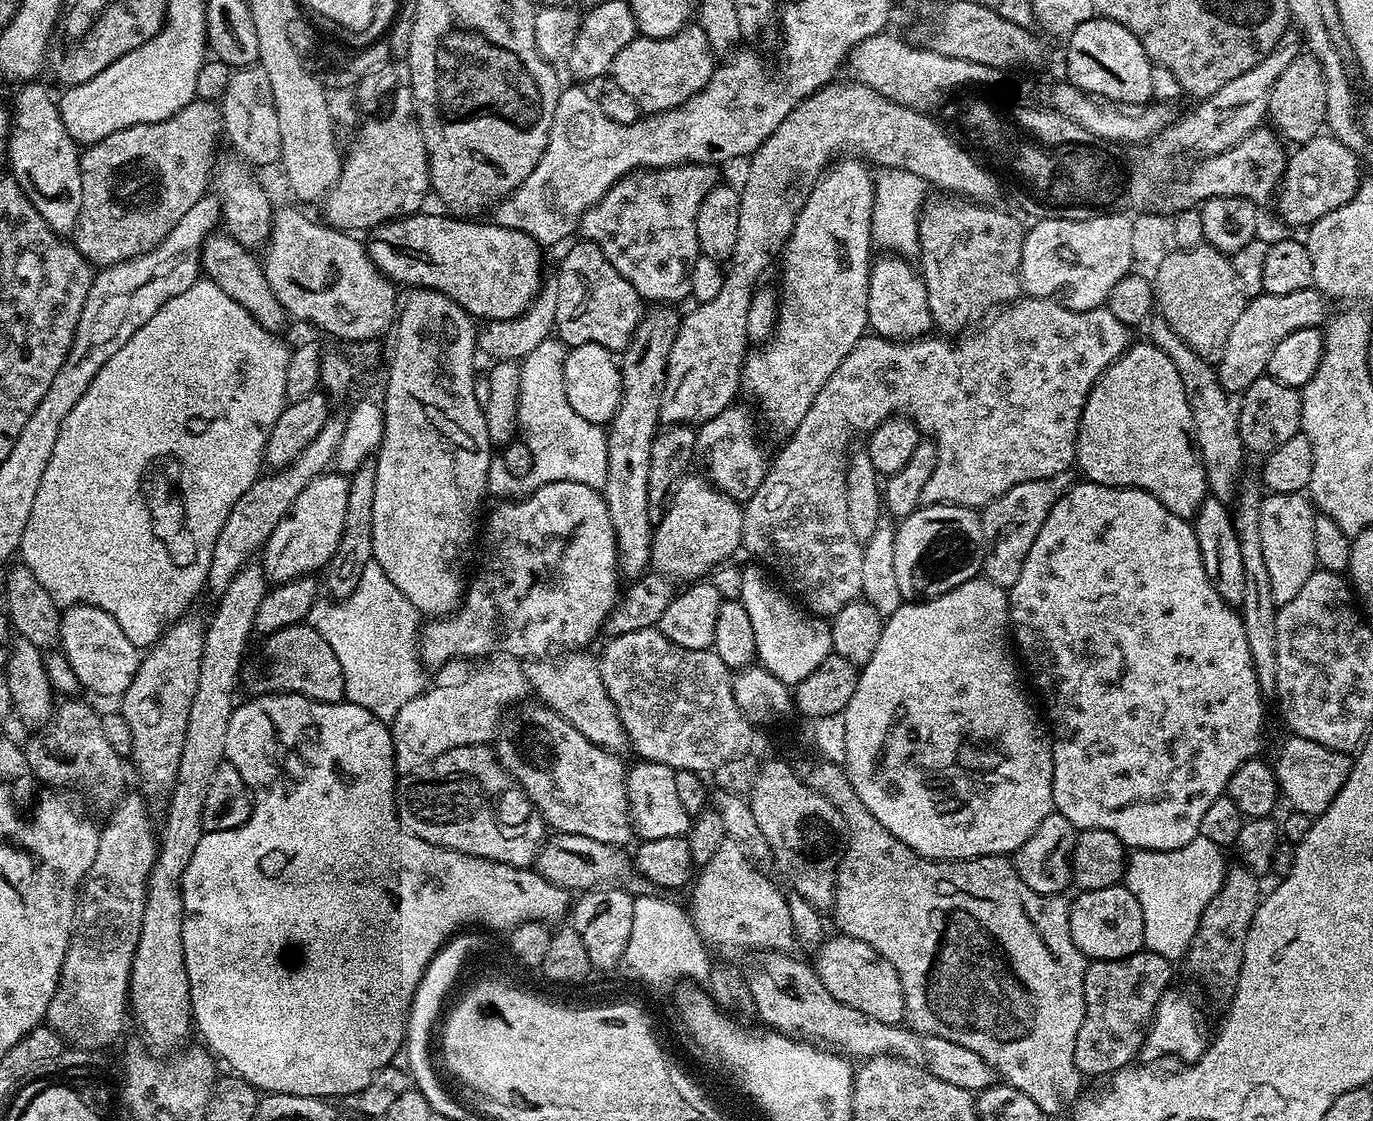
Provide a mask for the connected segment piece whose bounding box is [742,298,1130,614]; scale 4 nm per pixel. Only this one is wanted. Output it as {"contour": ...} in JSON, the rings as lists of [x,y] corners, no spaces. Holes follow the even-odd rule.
{"contour":[[[1052,298],[1017,299],[1003,310],[997,311],[987,321],[988,325],[985,323],[979,330],[969,331],[967,334],[953,339],[956,340],[953,344],[947,344],[944,340],[932,340],[933,338],[901,342],[887,340],[875,334],[865,334],[856,343],[854,350],[850,350],[850,354],[846,354],[846,358],[842,358],[842,366],[838,366],[838,370],[834,370],[834,374],[830,374],[830,382],[826,382],[826,386],[822,386],[822,390],[818,390],[818,398],[814,398],[814,406],[810,406],[806,418],[802,418],[802,427],[792,432],[791,436],[783,443],[785,446],[777,457],[773,457],[762,485],[755,491],[754,497],[745,501],[742,522],[742,546],[745,553],[752,554],[753,559],[773,573],[776,571],[786,584],[784,586],[810,610],[815,609],[816,599],[826,592],[828,592],[829,613],[832,614],[842,610],[842,606],[846,606],[850,601],[857,599],[862,590],[862,582],[858,578],[862,574],[864,550],[863,543],[856,539],[851,531],[850,521],[847,517],[845,470],[850,448],[847,448],[843,442],[847,434],[850,436],[855,432],[871,434],[882,421],[897,414],[903,414],[913,420],[921,434],[936,442],[938,466],[934,466],[934,474],[930,474],[930,482],[926,482],[926,490],[922,490],[924,504],[960,504],[963,508],[980,510],[1019,483],[1031,482],[1034,479],[1046,479],[1059,472],[1069,471],[1076,464],[1076,439],[1080,429],[1080,415],[1086,406],[1086,398],[1092,387],[1098,382],[1100,375],[1130,346],[1130,339],[1128,340],[1130,328],[1120,322],[1107,306],[1091,308],[1085,312],[1075,312],[1073,308],[1069,308],[1063,303],[1055,304],[1056,302]],[[816,428],[825,428],[828,434],[822,434]]]}

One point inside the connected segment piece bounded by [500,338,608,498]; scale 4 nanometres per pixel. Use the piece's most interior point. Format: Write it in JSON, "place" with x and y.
{"place":[566,447]}

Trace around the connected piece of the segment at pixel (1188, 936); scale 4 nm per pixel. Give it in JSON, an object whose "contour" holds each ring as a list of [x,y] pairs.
{"contour":[[[1195,836],[1186,846],[1169,852],[1133,851],[1128,858],[1126,869],[1126,887],[1134,898],[1138,898],[1138,906],[1142,906],[1142,922],[1144,923],[1144,948],[1154,954],[1162,954],[1162,958],[1173,962],[1183,961],[1188,953],[1190,942],[1198,930],[1198,922],[1202,918],[1202,910],[1218,894],[1224,884],[1226,863],[1225,849],[1221,845],[1210,842],[1205,836]]]}

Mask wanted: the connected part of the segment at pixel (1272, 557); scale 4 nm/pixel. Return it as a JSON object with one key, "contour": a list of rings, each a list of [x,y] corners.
{"contour":[[[1273,492],[1264,497],[1258,526],[1262,530],[1262,554],[1266,557],[1266,567],[1270,569],[1270,590],[1277,606],[1295,598],[1306,578],[1317,571],[1314,554],[1314,522],[1317,515],[1311,499],[1304,492]]]}

